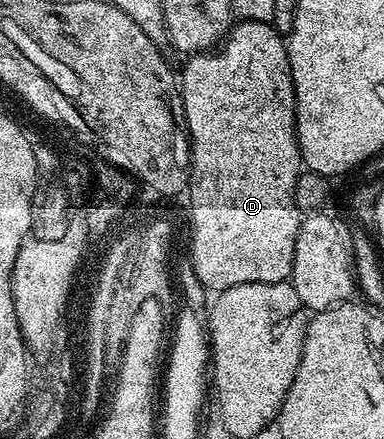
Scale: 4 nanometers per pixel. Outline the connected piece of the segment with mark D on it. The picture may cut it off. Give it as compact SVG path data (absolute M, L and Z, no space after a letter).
M239 20L230 29L224 40L213 51L193 54L190 61L180 69L180 111L186 117L186 131L190 139L190 209L188 216L192 226L190 255L193 257L195 275L199 283L207 290L221 291L233 285L244 283L280 283L289 281L294 252L296 251L296 235L300 231L300 223L304 216L294 203L294 188L298 176L304 171L302 153L298 149L298 116L294 113L294 80L290 74L290 54L283 34L268 21Z

